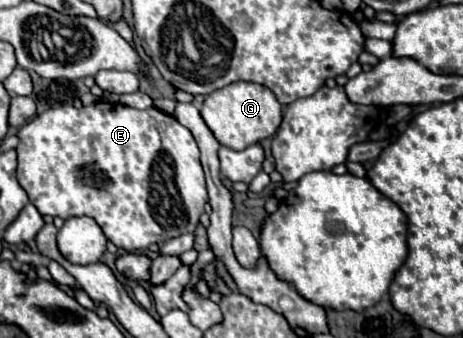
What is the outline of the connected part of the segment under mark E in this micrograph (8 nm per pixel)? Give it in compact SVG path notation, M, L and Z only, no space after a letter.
M96 101L82 109L62 105L22 125L18 139L18 183L42 215L92 217L104 235L124 251L140 251L198 227L208 201L200 151L192 133L156 107L140 111L116 101Z

